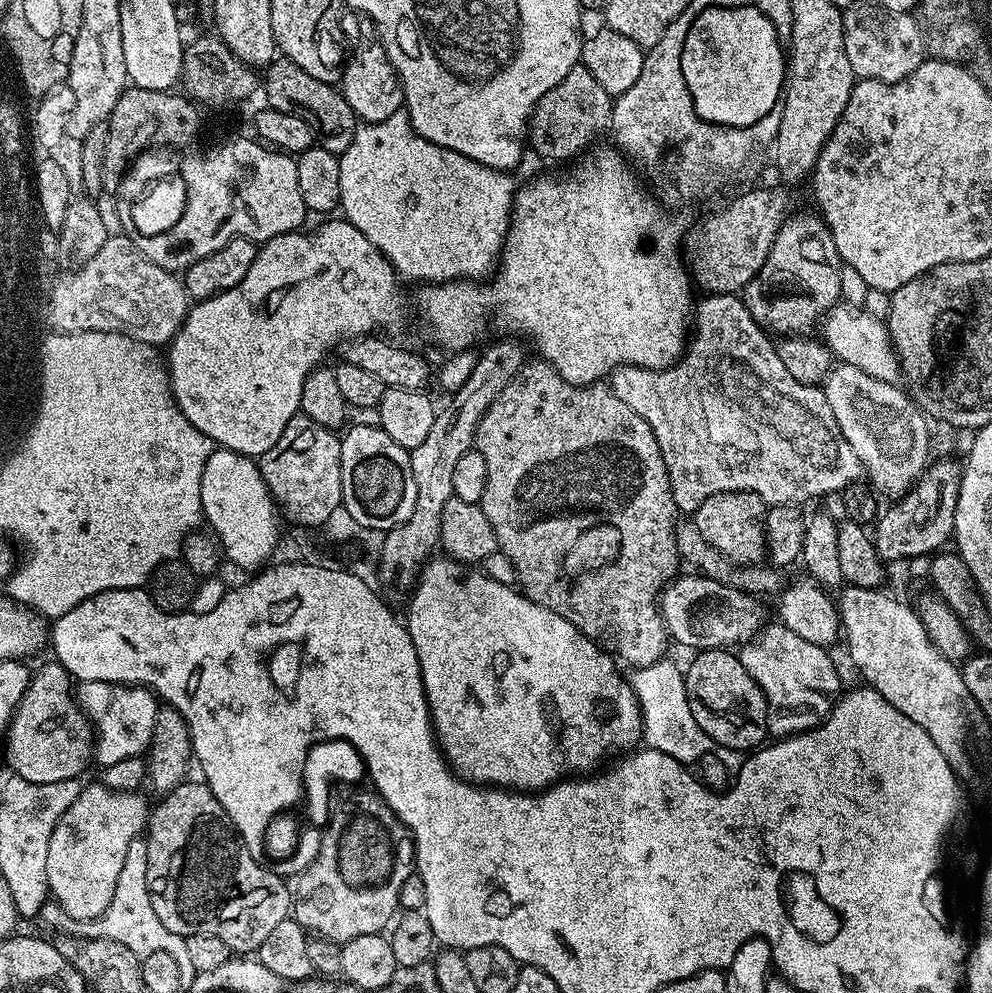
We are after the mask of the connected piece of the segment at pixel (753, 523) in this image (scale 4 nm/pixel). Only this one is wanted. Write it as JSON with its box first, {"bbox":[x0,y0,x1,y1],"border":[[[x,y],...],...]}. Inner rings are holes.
{"bbox":[694,492,766,566],"border":[[[719,492],[698,506],[694,523],[702,538],[720,551],[722,556],[727,556],[733,565],[756,566],[766,556],[765,513],[764,501],[752,492]]]}

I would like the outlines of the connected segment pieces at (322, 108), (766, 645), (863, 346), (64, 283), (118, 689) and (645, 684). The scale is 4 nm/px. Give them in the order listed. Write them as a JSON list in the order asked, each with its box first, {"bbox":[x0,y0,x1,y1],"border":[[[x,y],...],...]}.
[{"bbox":[262,58,358,154],"border":[[[277,58],[263,69],[262,92],[263,88],[268,99],[265,100],[267,107],[302,118],[312,127],[319,147],[339,154],[348,149],[350,142],[354,142],[358,118],[354,110],[350,110],[350,102],[346,102],[339,87],[312,78],[301,66],[288,59]]]},{"bbox":[738,623,841,737],"border":[[[767,623],[741,645],[738,655],[746,672],[763,691],[771,737],[794,736],[815,728],[831,711],[832,701],[841,691],[840,676],[830,660],[831,653],[807,642],[782,623]]]},{"bbox":[822,302,901,384],"border":[[[840,302],[835,308],[828,309],[822,321],[823,327],[823,343],[827,344],[828,351],[839,363],[854,366],[888,384],[896,384],[901,379],[900,357],[892,347],[888,325],[884,320],[875,320],[869,312],[864,311],[863,307]]]},{"bbox":[46,235,190,346],"border":[[[109,235],[102,250],[72,273],[72,277],[61,275],[46,297],[48,320],[57,333],[120,332],[143,344],[164,346],[188,317],[190,297],[183,283],[146,259],[124,236]]]},{"bbox":[74,680,158,766],"border":[[[81,680],[75,685],[74,699],[88,717],[94,733],[94,760],[100,766],[135,756],[143,757],[154,734],[158,700],[149,689],[135,684],[107,684]]]},{"bbox":[631,658,718,766],"border":[[[665,658],[635,669],[631,674],[632,693],[640,703],[642,740],[647,747],[670,754],[670,758],[685,766],[695,765],[707,752],[717,751],[718,745],[705,734],[702,726],[698,726],[698,722],[694,722],[694,714],[690,714],[681,665],[679,668],[671,658]]]}]

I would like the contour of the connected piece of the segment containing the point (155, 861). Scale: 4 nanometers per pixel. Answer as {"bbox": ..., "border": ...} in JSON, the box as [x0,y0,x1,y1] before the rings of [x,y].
{"bbox":[146,779,292,954],"border":[[[189,779],[174,790],[163,793],[160,805],[151,809],[147,820],[146,886],[154,914],[162,918],[162,926],[179,936],[214,934],[222,938],[229,950],[236,954],[255,953],[278,922],[289,919],[292,910],[292,893],[284,885],[284,876],[272,871],[246,850],[236,833],[232,820],[222,810],[218,798],[199,779]]]}

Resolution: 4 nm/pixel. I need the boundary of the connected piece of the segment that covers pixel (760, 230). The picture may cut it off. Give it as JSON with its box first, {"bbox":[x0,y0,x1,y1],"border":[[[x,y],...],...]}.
{"bbox":[690,188,790,294],"border":[[[756,188],[736,196],[725,208],[708,216],[692,232],[690,275],[704,294],[736,294],[762,270],[780,227],[790,215],[788,200],[780,192]]]}

